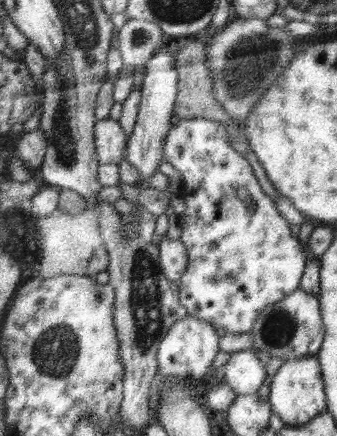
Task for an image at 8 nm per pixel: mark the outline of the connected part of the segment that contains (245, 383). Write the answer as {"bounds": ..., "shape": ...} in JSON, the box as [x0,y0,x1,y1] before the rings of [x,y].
{"bounds":[221,348,266,396],"shape":[[[253,348],[232,352],[221,370],[223,382],[236,392],[236,396],[257,392],[266,376],[264,364]]]}

